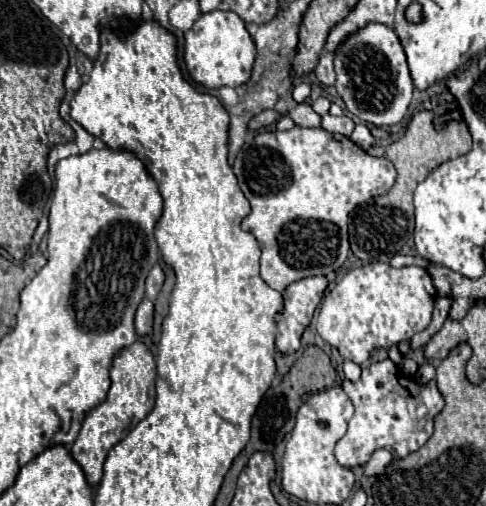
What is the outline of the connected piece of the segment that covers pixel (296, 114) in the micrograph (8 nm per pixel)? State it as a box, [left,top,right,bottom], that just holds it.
[288,102,320,128]

